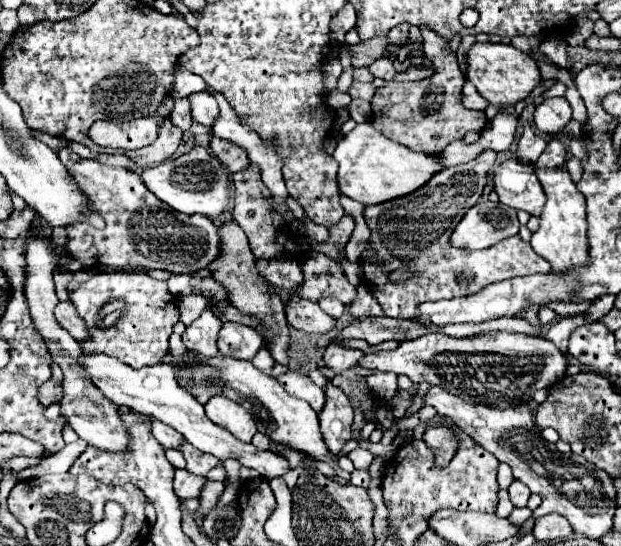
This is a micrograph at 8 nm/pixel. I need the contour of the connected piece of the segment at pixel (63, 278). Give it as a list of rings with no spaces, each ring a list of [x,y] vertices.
[[[55,270],[53,272],[53,280],[57,292],[56,294],[61,302],[68,300],[67,286],[73,277],[74,276],[70,271]]]

